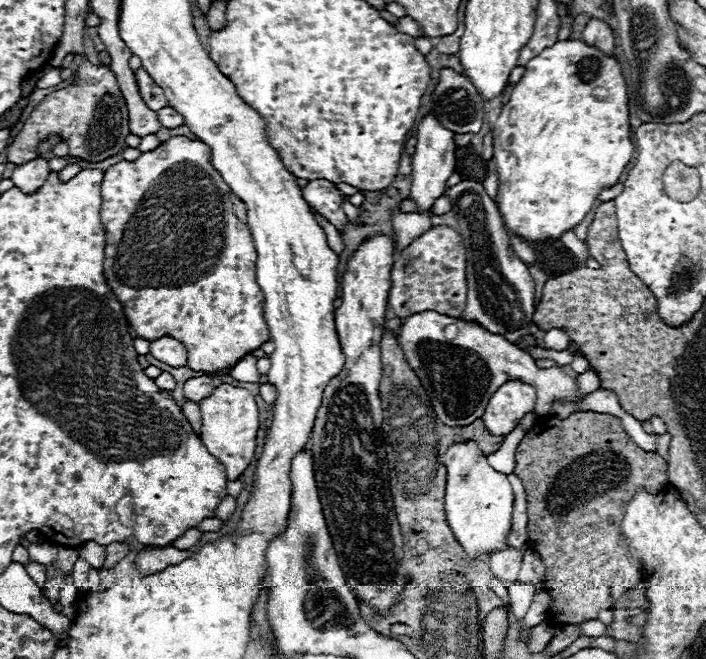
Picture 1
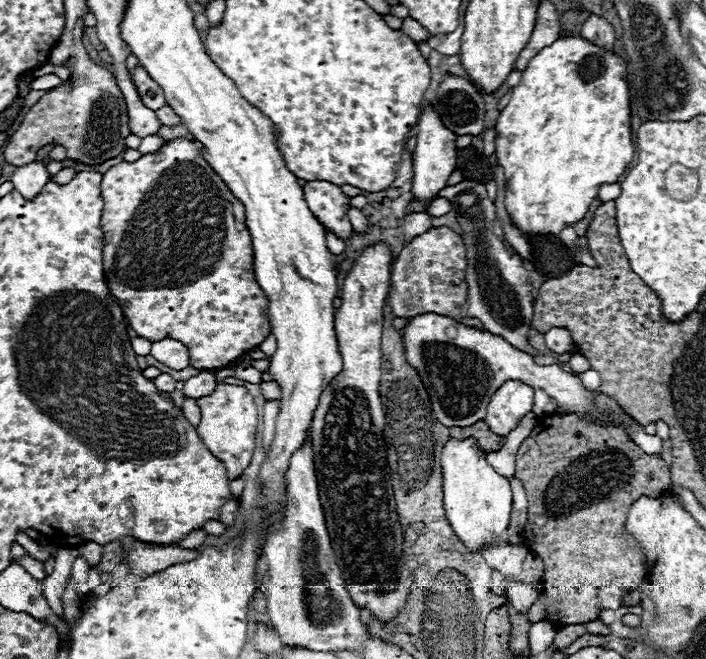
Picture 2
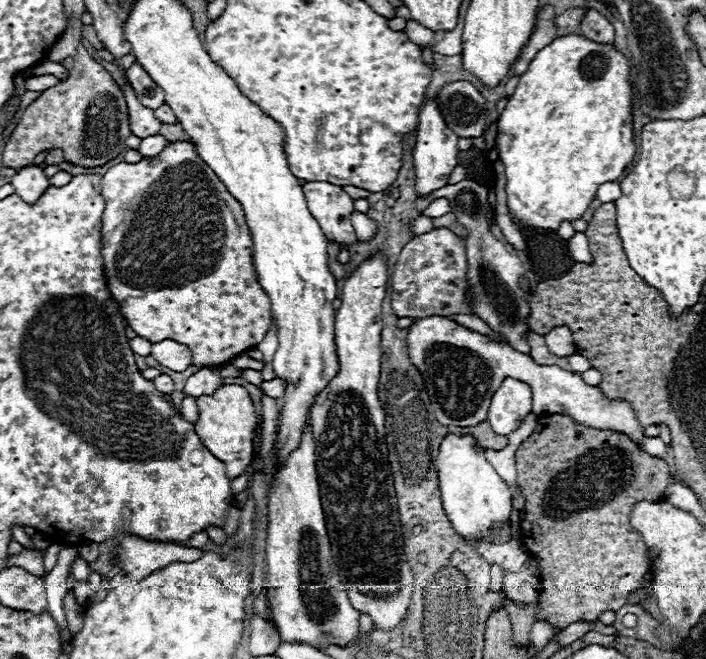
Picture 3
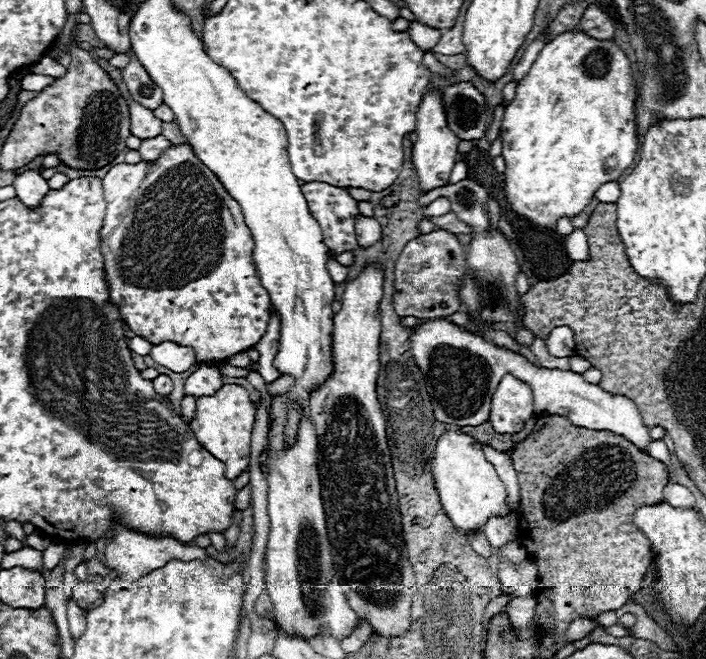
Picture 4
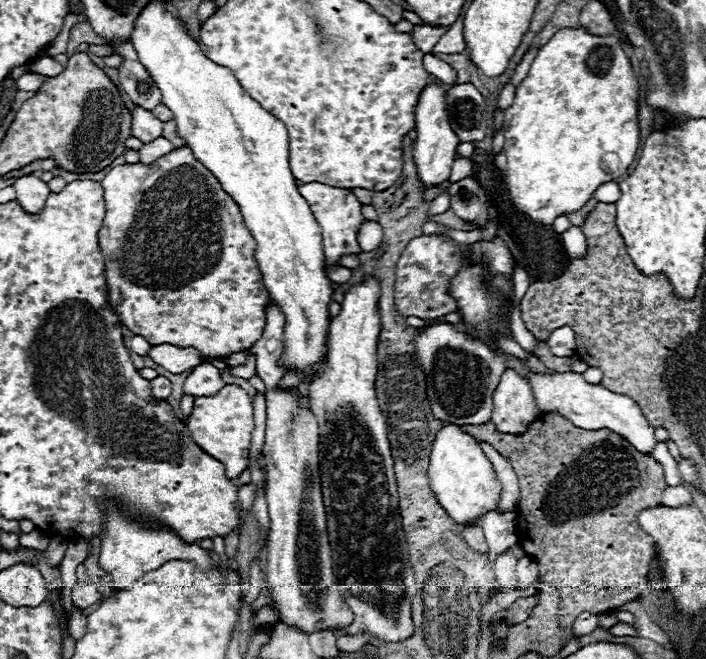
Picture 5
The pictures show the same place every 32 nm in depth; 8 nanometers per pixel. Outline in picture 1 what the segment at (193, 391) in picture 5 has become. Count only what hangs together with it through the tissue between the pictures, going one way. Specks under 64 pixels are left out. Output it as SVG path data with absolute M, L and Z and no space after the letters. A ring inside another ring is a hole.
M204 374L204 376L198 376L198 378L186 380L186 384L184 384L184 396L186 396L186 400L198 402L198 400L210 396L212 390L214 390L212 380L214 378L210 374Z

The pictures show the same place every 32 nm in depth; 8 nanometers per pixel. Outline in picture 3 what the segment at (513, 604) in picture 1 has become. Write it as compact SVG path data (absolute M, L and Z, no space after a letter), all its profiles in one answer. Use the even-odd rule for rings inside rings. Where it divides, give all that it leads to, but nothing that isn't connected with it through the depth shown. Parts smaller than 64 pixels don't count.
M502 572L502 582L504 582L502 590L504 590L506 598L516 600L516 602L536 602L538 590L534 586L524 584L520 576L516 576L512 572Z

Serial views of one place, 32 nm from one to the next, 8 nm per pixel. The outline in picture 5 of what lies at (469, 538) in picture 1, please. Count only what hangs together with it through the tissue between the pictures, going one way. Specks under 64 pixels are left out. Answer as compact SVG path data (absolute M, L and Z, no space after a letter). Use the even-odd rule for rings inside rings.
M446 424L436 432L426 474L430 490L434 492L438 504L454 522L468 524L472 520L478 520L484 510L496 510L502 488L494 474L494 468L482 452L480 444L470 434L462 432L456 424Z

